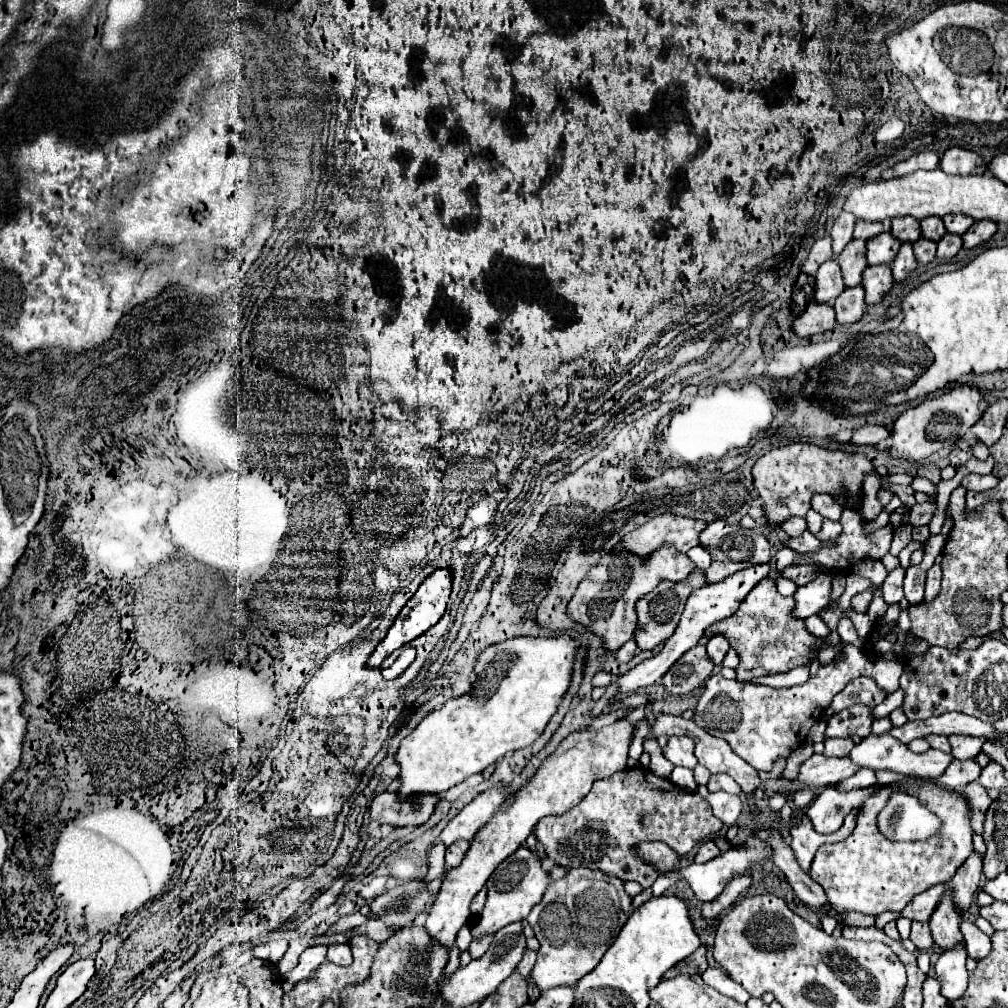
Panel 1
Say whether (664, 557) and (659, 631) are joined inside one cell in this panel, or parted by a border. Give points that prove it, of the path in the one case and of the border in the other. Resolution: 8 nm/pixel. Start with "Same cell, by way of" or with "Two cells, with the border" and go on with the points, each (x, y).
Two cells, with the border (633, 639), (638, 620), (636, 613), (637, 600), (646, 593), (652, 592), (663, 580), (675, 582), (685, 580), (696, 569)

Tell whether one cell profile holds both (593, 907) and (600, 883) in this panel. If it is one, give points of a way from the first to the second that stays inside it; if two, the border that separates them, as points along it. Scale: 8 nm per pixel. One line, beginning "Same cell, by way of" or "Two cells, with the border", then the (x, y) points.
Same cell, by way of (599, 896)

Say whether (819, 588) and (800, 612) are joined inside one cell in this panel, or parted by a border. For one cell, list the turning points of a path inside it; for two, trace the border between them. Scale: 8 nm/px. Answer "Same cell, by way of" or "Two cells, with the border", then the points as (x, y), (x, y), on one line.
Same cell, by way of (804, 597)

